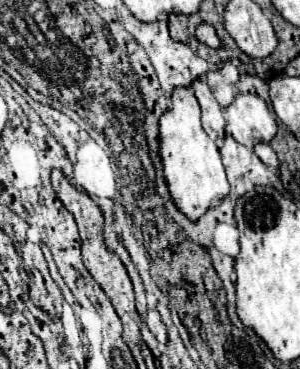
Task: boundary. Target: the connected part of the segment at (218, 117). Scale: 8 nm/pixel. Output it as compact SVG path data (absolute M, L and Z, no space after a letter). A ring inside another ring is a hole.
M195 80L191 84L191 88L195 90L195 96L201 104L201 120L203 120L203 128L205 132L213 138L213 140L223 140L225 136L225 120L223 120L223 114L221 114L221 106L219 102L215 100L215 96L211 94L209 86L205 80Z

